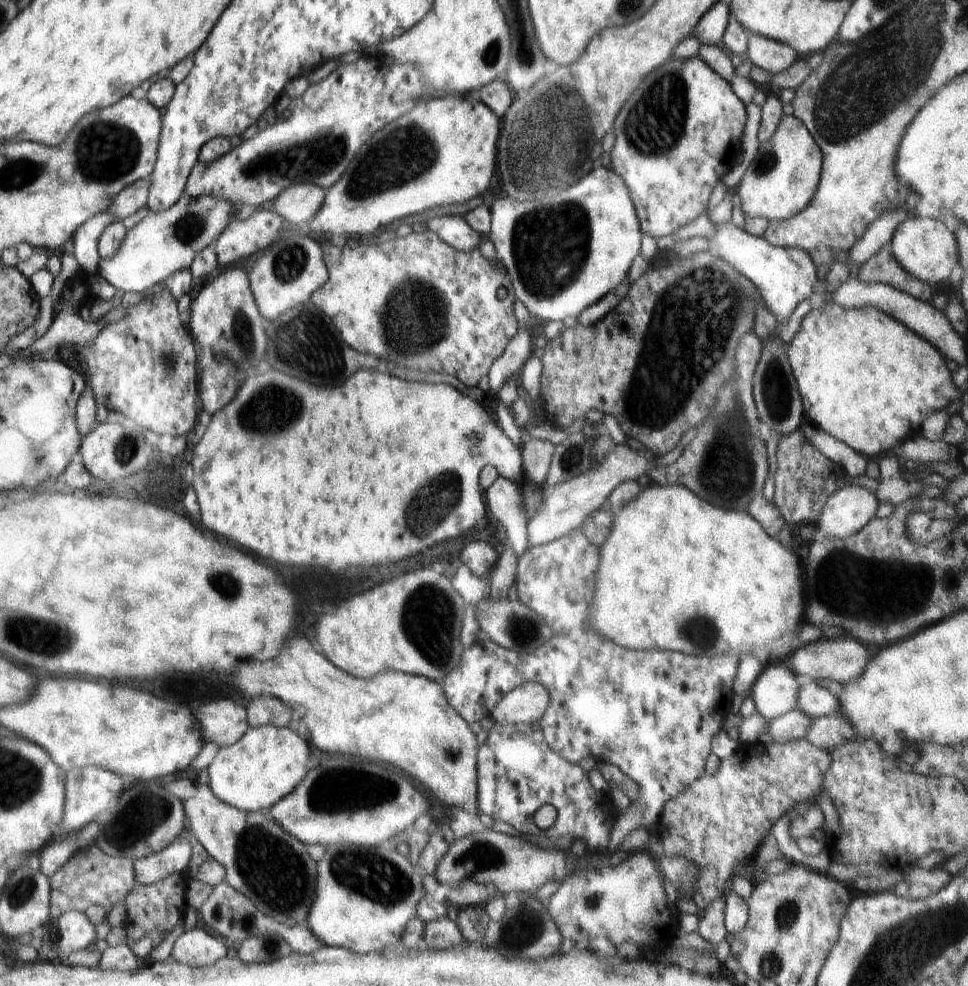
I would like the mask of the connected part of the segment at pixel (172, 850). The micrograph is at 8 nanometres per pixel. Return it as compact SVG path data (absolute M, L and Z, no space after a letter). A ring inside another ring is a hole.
M188 826L178 834L178 838L171 842L164 850L154 852L148 856L133 861L134 880L138 884L150 886L168 878L176 872L185 874L188 862L192 856L194 839Z

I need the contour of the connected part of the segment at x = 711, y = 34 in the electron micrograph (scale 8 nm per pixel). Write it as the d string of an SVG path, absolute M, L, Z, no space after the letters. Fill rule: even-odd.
M721 1L716 2L700 18L693 34L701 44L721 45L722 36L724 36L728 26L728 16L730 16L728 4Z

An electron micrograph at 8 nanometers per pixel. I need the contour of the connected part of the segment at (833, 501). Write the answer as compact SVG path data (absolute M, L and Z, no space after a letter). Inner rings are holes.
M859 485L844 486L826 499L816 522L828 538L846 538L876 517L879 501L875 492Z

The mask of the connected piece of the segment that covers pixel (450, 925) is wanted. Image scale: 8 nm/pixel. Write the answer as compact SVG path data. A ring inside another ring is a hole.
M444 917L435 921L425 923L422 943L423 947L430 950L446 950L454 948L465 942L457 923Z

